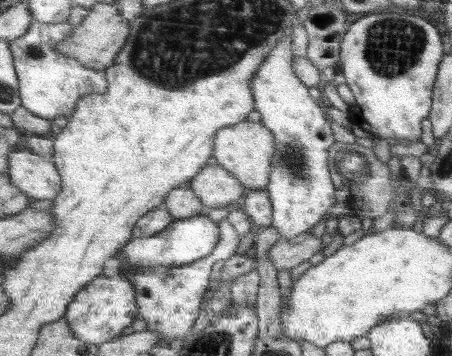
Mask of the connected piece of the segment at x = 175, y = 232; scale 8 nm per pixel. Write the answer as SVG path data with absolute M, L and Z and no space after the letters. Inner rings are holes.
M205 213L187 219L175 219L168 229L161 234L145 237L144 239L133 239L128 245L121 248L116 256L121 262L121 272L124 273L131 267L141 269L155 269L155 267L169 267L170 269L180 268L181 265L193 264L197 260L208 256L216 248L217 241L220 241L220 233L215 222L211 221Z

